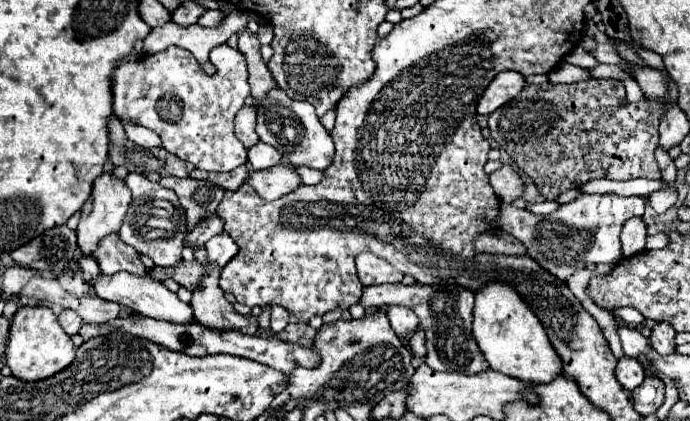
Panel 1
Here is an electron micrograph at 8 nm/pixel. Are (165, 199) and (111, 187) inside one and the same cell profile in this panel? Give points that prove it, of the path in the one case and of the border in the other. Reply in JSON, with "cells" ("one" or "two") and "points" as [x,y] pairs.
{"cells":"two","points":[[119,233],[122,223],[124,222],[125,216],[127,215],[129,204],[131,204],[132,200],[132,192],[131,189],[126,185],[125,179]]}

